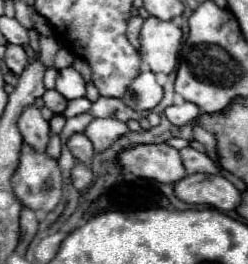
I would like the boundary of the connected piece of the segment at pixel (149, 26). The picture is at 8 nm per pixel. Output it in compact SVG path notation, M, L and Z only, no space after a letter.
M150 16L144 20L140 42L140 56L152 72L170 74L176 68L182 46L182 30L174 22L164 22Z

